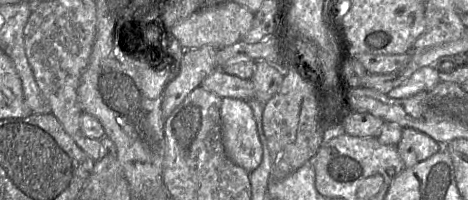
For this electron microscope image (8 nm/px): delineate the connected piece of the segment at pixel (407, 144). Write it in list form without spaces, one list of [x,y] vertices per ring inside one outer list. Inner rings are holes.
[[[402,128],[401,139],[396,145],[405,168],[413,167],[428,159],[439,152],[442,147],[427,134],[413,128]]]

